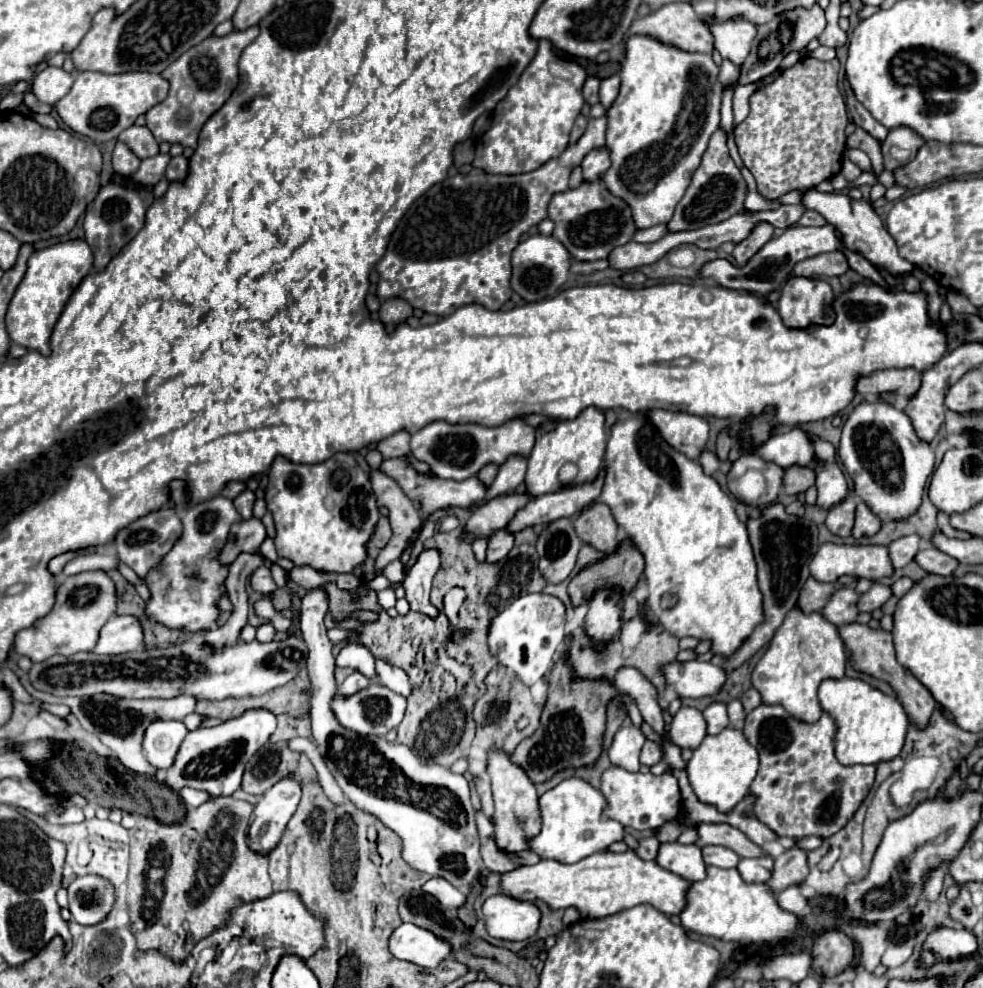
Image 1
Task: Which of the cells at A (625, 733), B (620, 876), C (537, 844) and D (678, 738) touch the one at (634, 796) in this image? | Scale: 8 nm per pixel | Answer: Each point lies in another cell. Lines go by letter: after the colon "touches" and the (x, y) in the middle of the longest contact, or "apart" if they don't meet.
A: touches (623, 768)
B: apart
C: touches (604, 809)
D: apart

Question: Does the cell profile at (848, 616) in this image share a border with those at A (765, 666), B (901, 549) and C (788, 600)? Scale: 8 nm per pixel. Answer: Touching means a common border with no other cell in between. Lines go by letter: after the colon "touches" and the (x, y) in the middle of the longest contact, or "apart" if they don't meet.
A: touches (827, 619)
B: apart
C: apart

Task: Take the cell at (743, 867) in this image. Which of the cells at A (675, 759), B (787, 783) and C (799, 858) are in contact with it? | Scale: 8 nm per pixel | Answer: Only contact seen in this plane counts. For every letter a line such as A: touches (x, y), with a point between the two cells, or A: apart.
A: apart
B: apart
C: touches (771, 872)

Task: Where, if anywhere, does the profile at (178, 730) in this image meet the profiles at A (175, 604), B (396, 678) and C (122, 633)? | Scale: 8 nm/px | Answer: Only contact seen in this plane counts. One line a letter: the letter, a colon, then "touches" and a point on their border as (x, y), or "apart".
A: apart
B: apart
C: apart

